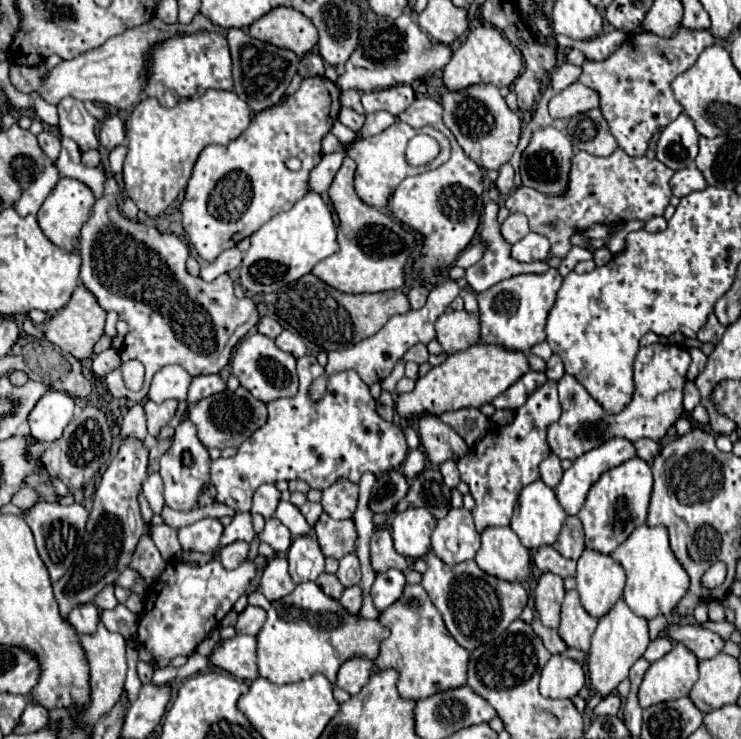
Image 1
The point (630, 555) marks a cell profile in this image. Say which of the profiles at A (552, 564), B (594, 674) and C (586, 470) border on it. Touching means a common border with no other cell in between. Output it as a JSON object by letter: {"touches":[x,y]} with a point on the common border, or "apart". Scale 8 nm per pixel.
{"A":"apart","B":{"touches":[633,611]},"C":"apart"}

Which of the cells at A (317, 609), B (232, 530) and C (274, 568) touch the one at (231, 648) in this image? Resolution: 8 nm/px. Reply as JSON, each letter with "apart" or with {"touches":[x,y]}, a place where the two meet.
{"A":{"touches":[255,656]},"B":"apart","C":"apart"}

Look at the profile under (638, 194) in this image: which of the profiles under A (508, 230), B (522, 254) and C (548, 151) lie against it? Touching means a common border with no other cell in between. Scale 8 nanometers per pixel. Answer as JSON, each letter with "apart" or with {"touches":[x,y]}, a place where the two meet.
{"A":{"touches":[526,218]},"B":{"touches":[545,237]},"C":{"touches":[565,184]}}

